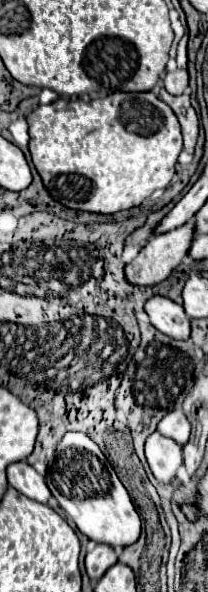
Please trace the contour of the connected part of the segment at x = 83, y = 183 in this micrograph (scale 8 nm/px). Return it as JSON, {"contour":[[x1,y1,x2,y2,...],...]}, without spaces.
{"contour":[[115,92,107,98,97,98,91,101,66,100,59,98,57,102,53,104,47,104,47,106,39,106,35,108,33,112,27,114,27,124,29,124,29,150,31,150,31,158,33,158,33,164,37,168,37,172,41,174,43,178,43,184,49,188,49,192,61,200,65,206,73,208,73,210,87,210,87,212,99,212,99,214,115,214,119,210,127,210,127,208,133,208,133,206,141,206,145,198,149,198,155,190,165,190,173,176,175,176,175,164,177,164,177,158,183,150,183,136,181,136,181,126,179,126,179,120,175,118,175,112,159,98,155,96,153,92,137,92,137,94,131,94,131,92]]}

